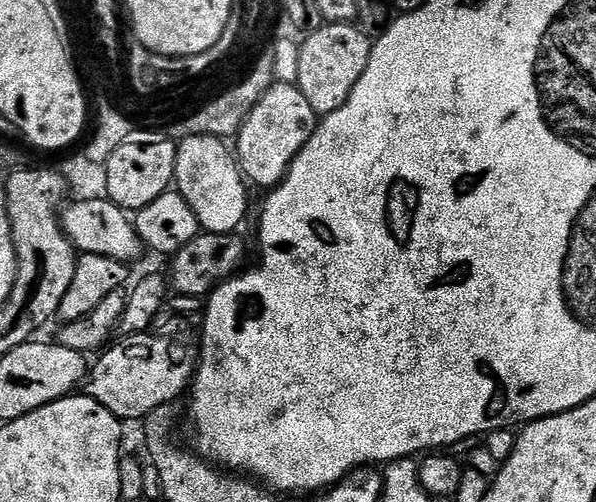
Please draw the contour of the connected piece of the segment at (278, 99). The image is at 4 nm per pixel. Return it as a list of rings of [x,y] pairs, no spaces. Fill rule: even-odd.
[[[278,80],[251,107],[251,115],[243,123],[243,127],[235,138],[235,156],[237,166],[250,186],[258,185],[262,191],[275,188],[287,175],[287,171],[293,166],[293,161],[303,151],[307,139],[311,139],[313,132],[317,130],[319,115],[307,103],[303,91],[296,84]]]

